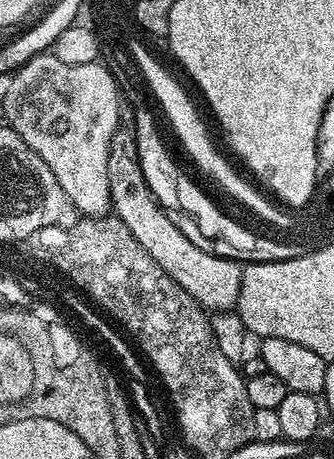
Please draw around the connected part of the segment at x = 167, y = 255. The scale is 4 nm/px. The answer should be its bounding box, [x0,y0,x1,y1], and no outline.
[108,130,243,312]

